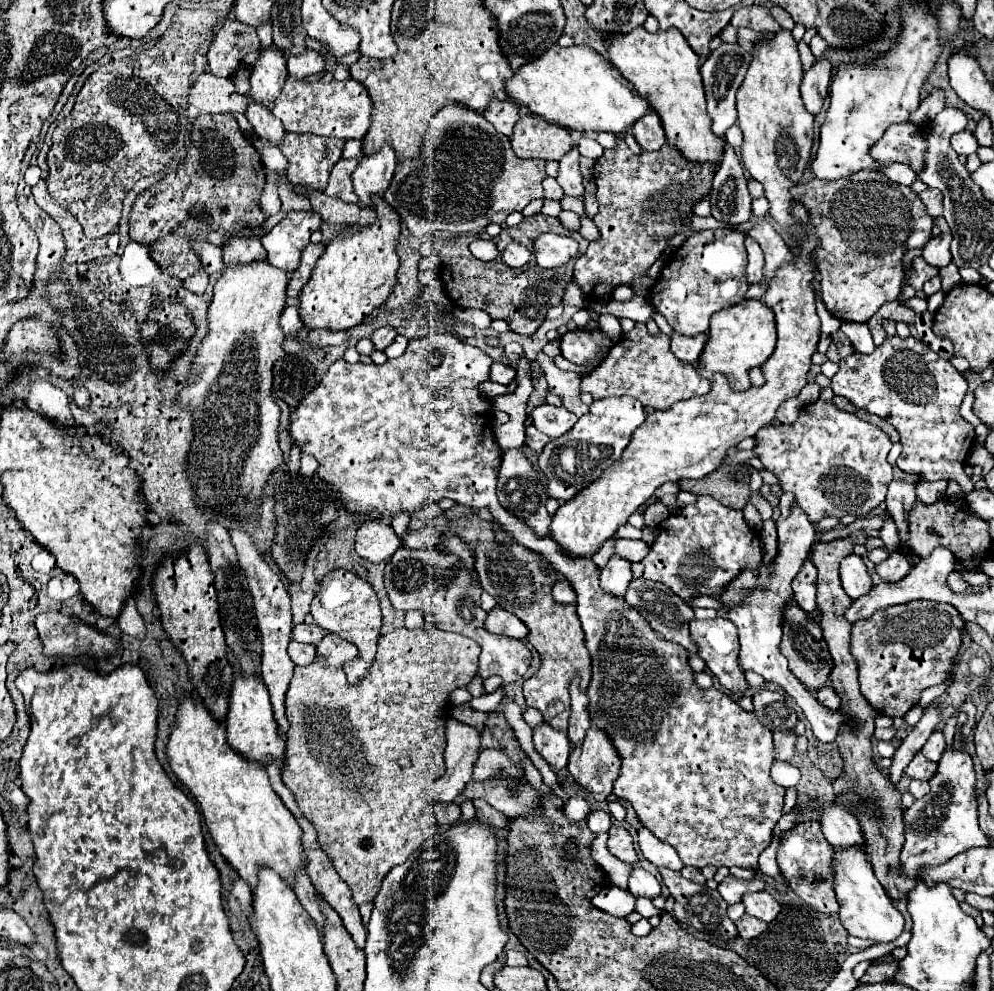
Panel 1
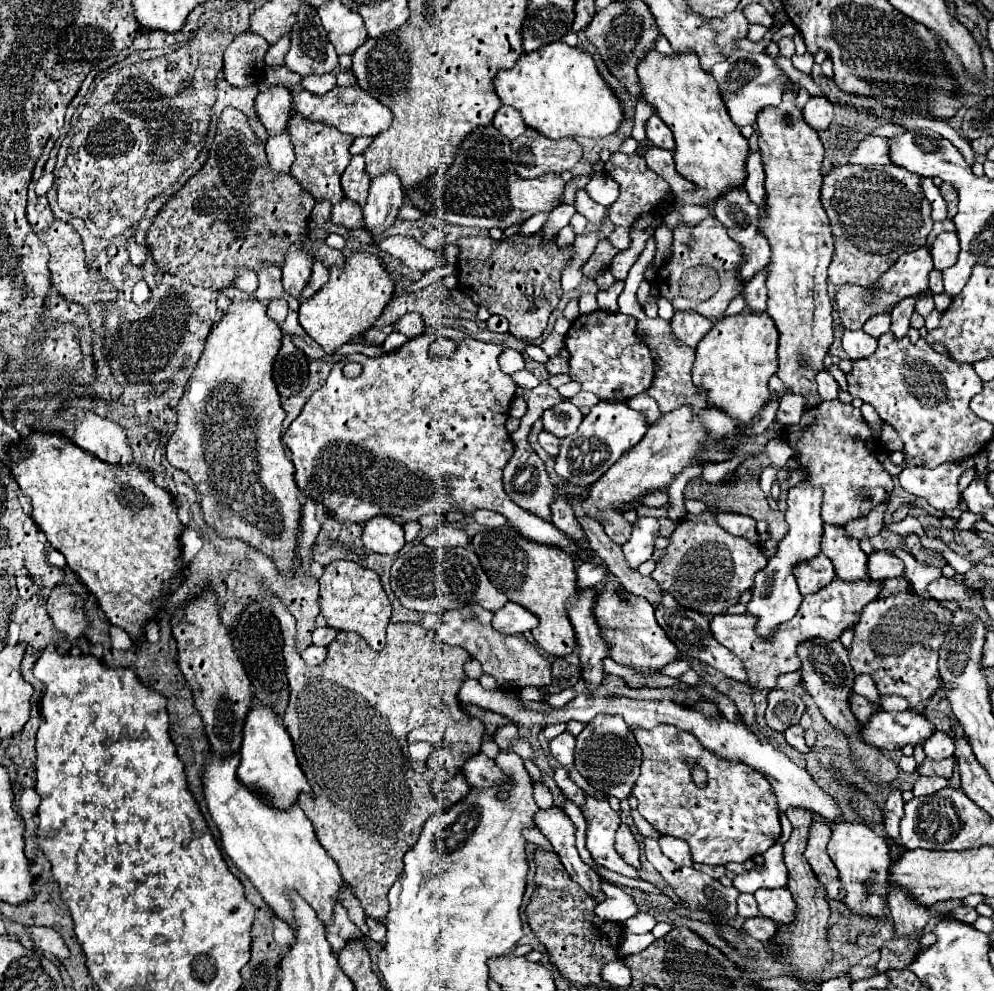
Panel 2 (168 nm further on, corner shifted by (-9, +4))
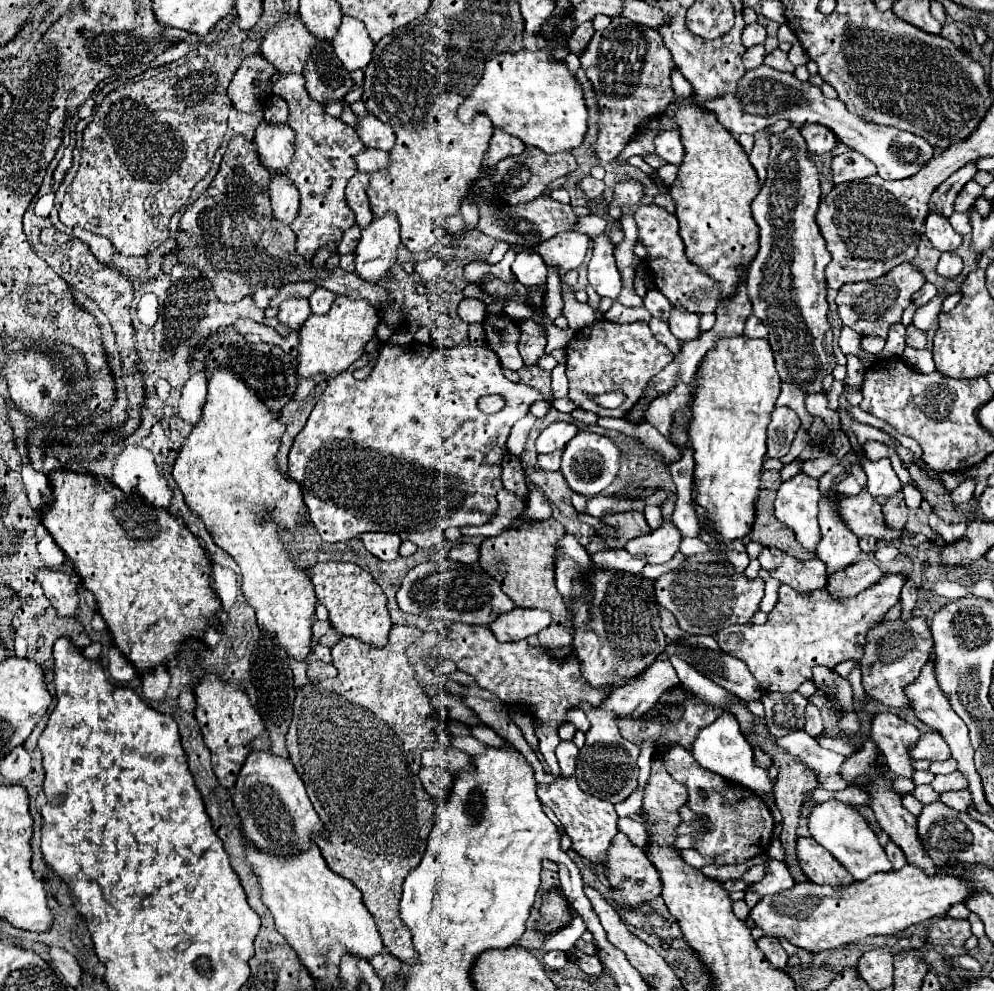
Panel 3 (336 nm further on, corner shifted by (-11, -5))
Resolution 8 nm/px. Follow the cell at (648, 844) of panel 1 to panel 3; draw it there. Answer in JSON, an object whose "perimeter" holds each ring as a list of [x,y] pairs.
{"perimeter":[[[682,849],[680,855],[682,855],[682,859],[684,859],[690,867],[694,867],[694,869],[700,869],[700,867],[704,867],[704,865],[710,865],[710,861],[708,861],[706,857],[702,857],[702,855],[700,855],[698,851],[694,851],[694,849]]]}

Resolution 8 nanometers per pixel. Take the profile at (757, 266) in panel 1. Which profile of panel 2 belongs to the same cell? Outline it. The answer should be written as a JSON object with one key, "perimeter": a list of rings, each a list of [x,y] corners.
{"perimeter":[[[766,270],[758,272],[746,286],[744,286],[744,300],[746,300],[746,310],[748,312],[764,312],[766,310]]]}

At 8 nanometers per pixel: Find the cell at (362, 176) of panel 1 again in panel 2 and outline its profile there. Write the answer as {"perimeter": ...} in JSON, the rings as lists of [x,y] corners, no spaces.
{"perimeter":[[[394,172],[372,178],[370,196],[364,206],[364,226],[372,236],[382,234],[390,228],[404,204],[404,192],[400,178]]]}

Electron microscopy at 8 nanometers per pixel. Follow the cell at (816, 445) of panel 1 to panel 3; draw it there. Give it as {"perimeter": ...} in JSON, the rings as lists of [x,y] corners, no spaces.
{"perimeter":[[[864,487],[862,493],[858,493],[858,495],[836,493],[836,497],[832,501],[836,503],[836,511],[838,511],[838,517],[842,519],[842,523],[852,533],[856,533],[856,537],[872,535],[876,539],[894,541],[894,539],[900,539],[900,535],[904,535],[904,531],[886,529],[880,503],[876,497],[872,497],[868,493],[868,487]]]}

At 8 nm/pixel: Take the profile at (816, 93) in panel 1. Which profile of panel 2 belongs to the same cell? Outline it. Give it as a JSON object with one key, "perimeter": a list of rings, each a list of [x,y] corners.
{"perimeter":[[[810,98],[802,112],[804,112],[804,122],[808,122],[808,126],[814,128],[816,132],[828,130],[834,118],[834,106],[826,98]]]}

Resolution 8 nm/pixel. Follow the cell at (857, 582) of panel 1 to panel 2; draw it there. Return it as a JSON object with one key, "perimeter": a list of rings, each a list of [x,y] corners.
{"perimeter":[[[824,524],[822,536],[822,554],[826,554],[836,570],[836,576],[842,580],[862,580],[866,576],[866,554],[858,546],[858,540],[848,536],[842,526]]]}

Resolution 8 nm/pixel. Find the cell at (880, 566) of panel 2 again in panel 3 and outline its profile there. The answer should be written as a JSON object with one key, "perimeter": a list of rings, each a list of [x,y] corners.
{"perimeter":[[[858,559],[854,565],[844,569],[842,573],[834,573],[828,577],[826,589],[834,597],[852,597],[860,591],[876,585],[878,579],[884,577],[884,571],[870,559]]]}

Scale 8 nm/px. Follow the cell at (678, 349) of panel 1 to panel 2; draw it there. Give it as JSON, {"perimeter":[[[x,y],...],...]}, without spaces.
{"perimeter":[[[676,310],[670,324],[672,324],[672,330],[674,330],[676,338],[682,340],[684,344],[688,344],[690,348],[696,348],[698,342],[712,328],[712,322],[704,316],[700,316],[698,312],[694,312],[694,310],[684,310],[684,312]]]}

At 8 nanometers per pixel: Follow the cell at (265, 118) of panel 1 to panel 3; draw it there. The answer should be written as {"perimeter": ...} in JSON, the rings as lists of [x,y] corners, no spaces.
{"perimeter":[[[272,173],[270,177],[272,179],[268,193],[270,193],[274,217],[290,225],[298,213],[298,189],[290,183],[290,179],[284,173]]]}

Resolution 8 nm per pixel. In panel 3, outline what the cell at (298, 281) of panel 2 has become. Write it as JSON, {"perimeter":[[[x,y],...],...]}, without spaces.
{"perimeter":[[[290,297],[290,299],[286,299],[286,301],[280,303],[278,319],[292,331],[292,329],[300,329],[300,325],[308,319],[310,313],[312,313],[312,311],[310,311],[308,299]]]}

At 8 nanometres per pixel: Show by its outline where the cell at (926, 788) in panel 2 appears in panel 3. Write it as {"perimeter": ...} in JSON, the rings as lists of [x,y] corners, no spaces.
{"perimeter":[[[966,789],[964,791],[952,791],[952,793],[940,793],[940,801],[944,801],[946,805],[950,805],[958,811],[966,811],[968,805],[972,805],[970,793]]]}

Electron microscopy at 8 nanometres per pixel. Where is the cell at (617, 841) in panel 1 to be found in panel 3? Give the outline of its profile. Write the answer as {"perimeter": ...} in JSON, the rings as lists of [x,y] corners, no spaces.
{"perimeter":[[[618,833],[612,839],[612,845],[608,849],[608,863],[606,863],[606,875],[612,883],[612,887],[616,889],[614,899],[626,907],[636,907],[644,901],[650,901],[654,897],[658,897],[662,893],[662,881],[660,881],[660,873],[656,871],[656,867],[652,865],[652,861],[648,859],[648,855],[634,847],[630,843],[630,839],[624,833]]]}

